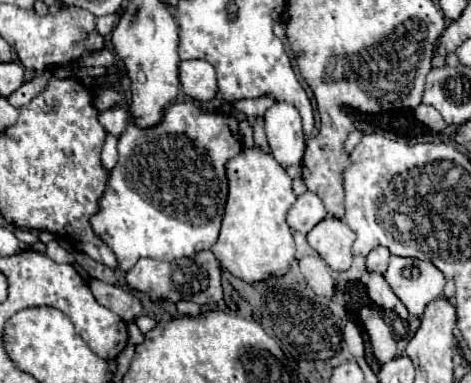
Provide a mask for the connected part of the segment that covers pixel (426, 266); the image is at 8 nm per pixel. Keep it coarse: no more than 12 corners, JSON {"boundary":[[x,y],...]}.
{"boundary":[[393,255],[383,277],[415,317],[443,295],[431,261]]}

